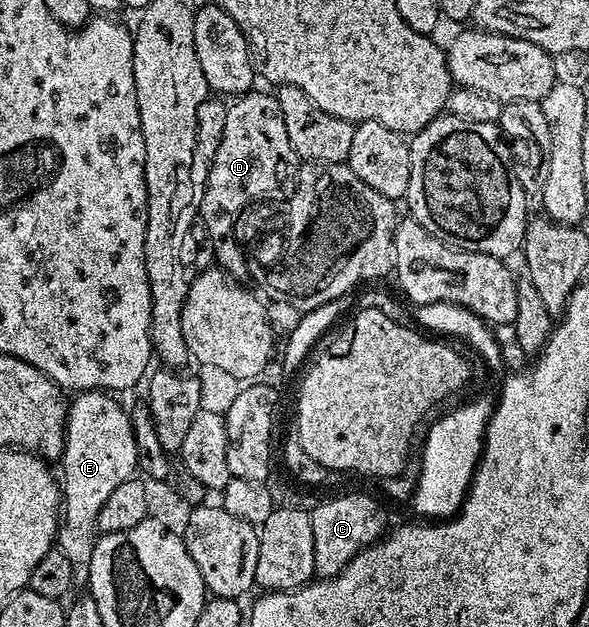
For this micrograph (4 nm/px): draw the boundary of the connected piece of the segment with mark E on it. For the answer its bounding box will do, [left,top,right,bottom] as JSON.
[55,390,137,585]

